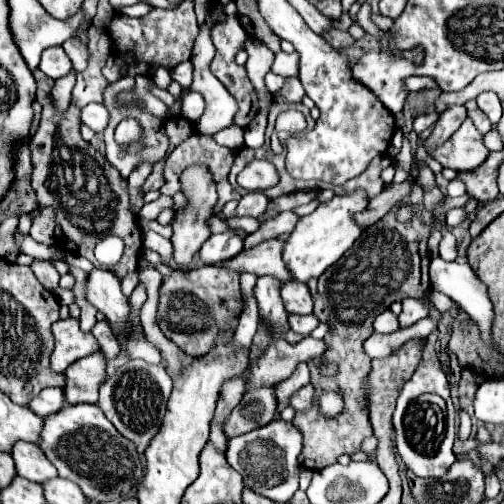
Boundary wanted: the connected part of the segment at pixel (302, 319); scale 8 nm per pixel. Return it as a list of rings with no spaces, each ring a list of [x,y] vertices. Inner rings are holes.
[[[289,314],[289,326],[291,326],[293,332],[299,332],[303,336],[309,336],[317,328],[317,318],[313,314],[309,314],[309,316]]]

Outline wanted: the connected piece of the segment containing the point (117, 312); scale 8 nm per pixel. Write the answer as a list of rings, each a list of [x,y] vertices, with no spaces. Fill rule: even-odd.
[[[95,268],[87,278],[87,300],[105,314],[105,318],[111,322],[111,328],[115,332],[115,338],[119,342],[125,340],[127,332],[123,328],[129,322],[129,300],[121,292],[119,278],[105,268]]]

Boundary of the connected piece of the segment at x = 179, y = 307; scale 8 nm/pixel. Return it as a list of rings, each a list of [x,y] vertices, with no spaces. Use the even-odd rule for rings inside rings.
[[[201,266],[193,270],[173,268],[173,272],[161,282],[157,324],[161,332],[189,356],[205,354],[217,332],[231,328],[241,312],[243,298],[239,290],[239,272],[225,266]]]

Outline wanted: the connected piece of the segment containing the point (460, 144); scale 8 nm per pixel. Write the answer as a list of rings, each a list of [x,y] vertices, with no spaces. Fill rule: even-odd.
[[[471,118],[461,124],[461,128],[451,136],[451,140],[447,140],[433,152],[433,158],[441,166],[453,168],[457,172],[475,170],[485,162],[487,156],[489,150],[483,144],[483,134],[473,126]]]

